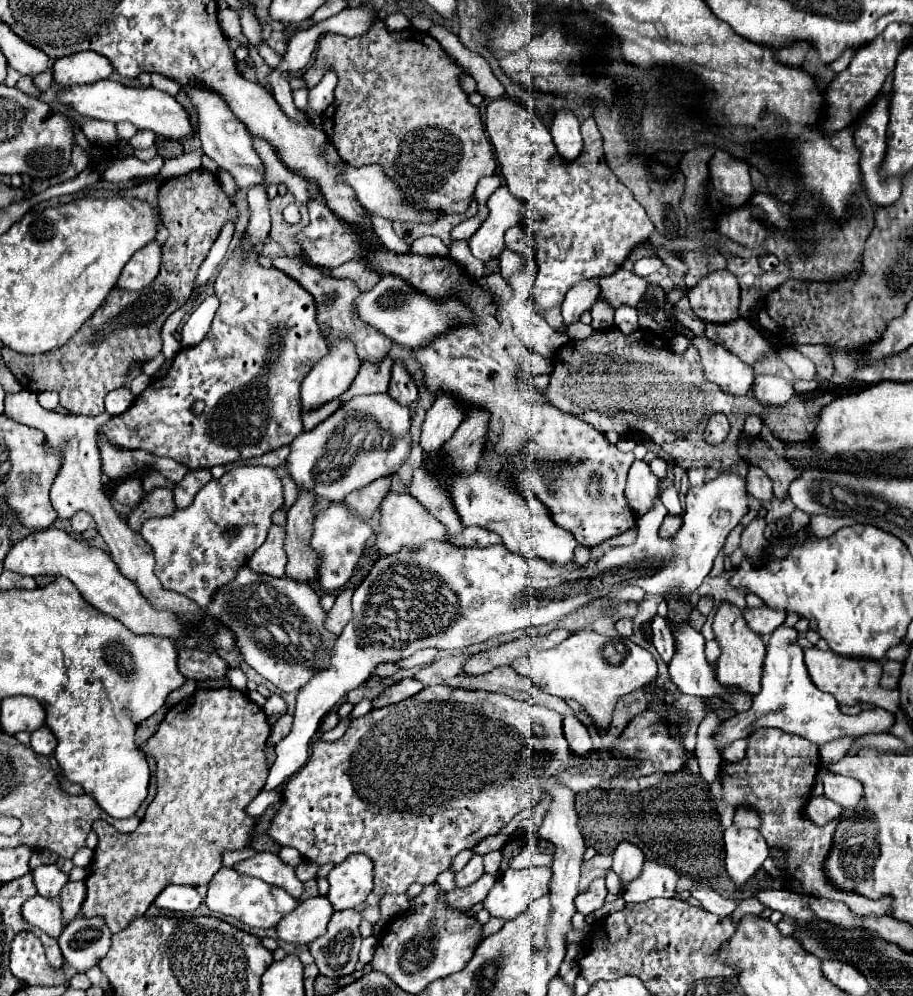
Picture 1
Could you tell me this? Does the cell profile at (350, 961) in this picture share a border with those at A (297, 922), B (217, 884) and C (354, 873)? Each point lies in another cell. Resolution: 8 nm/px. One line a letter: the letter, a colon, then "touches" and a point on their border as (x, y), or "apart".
A: touches (325, 930)
B: apart
C: touches (345, 908)

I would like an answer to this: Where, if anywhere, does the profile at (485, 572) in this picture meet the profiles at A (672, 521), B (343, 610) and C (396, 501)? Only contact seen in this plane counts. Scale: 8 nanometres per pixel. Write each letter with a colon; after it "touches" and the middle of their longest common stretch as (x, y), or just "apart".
A: touches (672, 533)
B: touches (351, 613)
C: touches (419, 550)

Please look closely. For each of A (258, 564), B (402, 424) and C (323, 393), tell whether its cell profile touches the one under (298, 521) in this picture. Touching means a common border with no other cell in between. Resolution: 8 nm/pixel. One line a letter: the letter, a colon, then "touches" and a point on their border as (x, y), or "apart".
A: touches (284, 551)
B: touches (307, 488)
C: apart

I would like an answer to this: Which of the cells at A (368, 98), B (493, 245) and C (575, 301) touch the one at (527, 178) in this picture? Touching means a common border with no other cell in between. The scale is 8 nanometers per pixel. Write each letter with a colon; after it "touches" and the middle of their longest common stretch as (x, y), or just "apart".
A: touches (489, 141)
B: touches (521, 201)
C: touches (575, 284)

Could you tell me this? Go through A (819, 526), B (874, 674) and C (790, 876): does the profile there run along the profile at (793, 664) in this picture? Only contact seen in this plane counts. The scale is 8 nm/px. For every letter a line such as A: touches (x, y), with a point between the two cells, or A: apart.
A: apart
B: touches (814, 683)
C: touches (813, 742)

